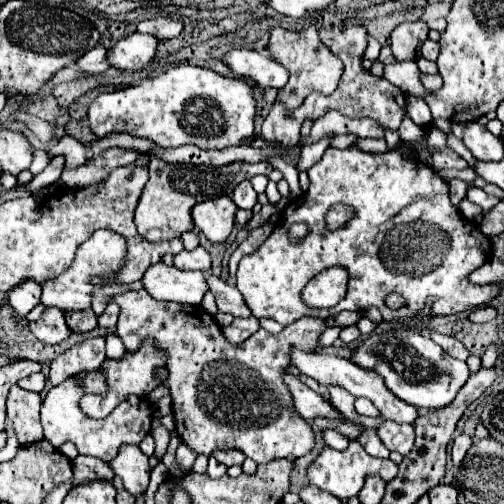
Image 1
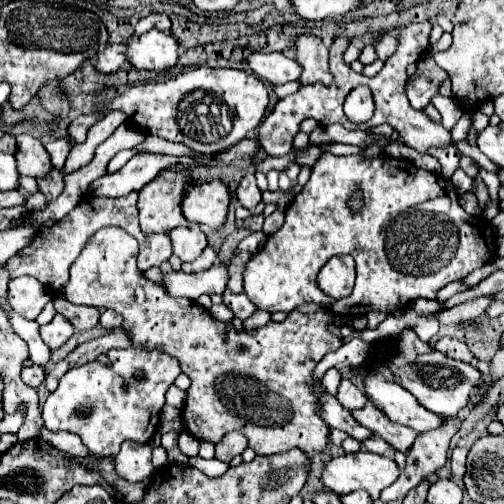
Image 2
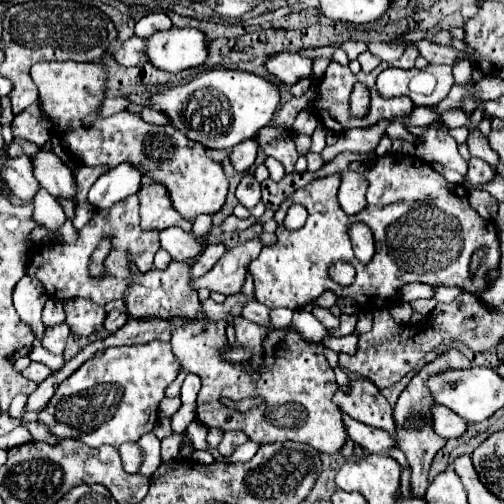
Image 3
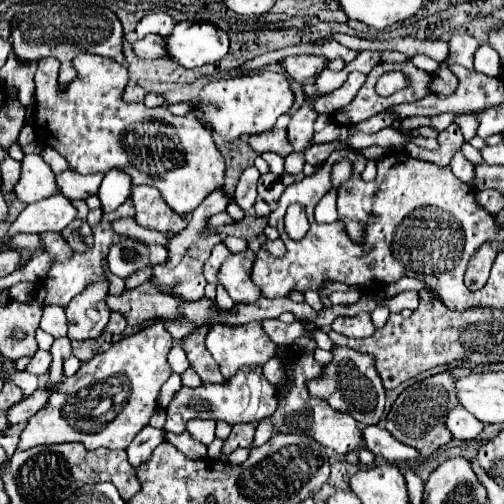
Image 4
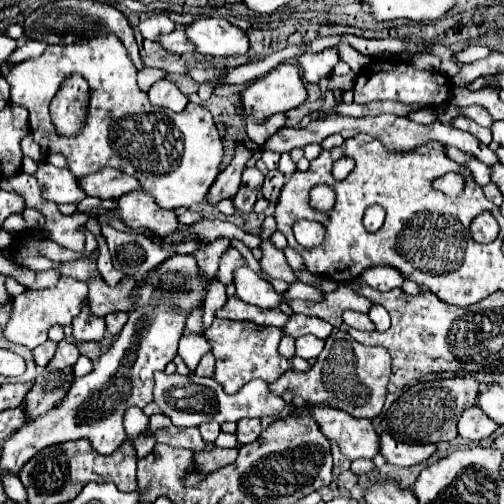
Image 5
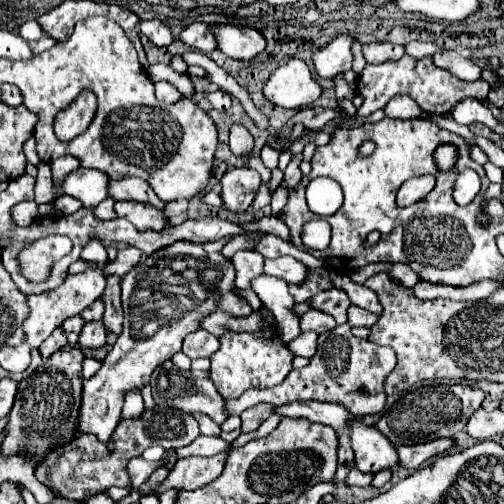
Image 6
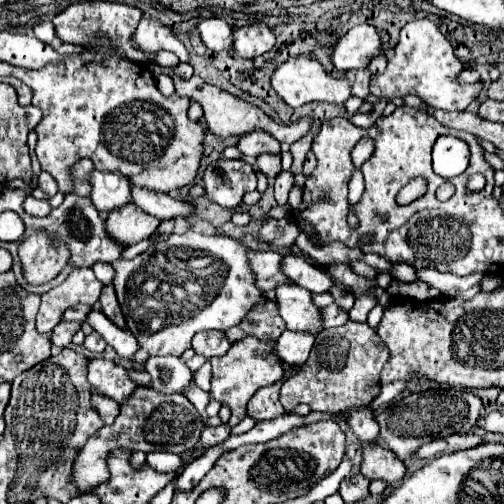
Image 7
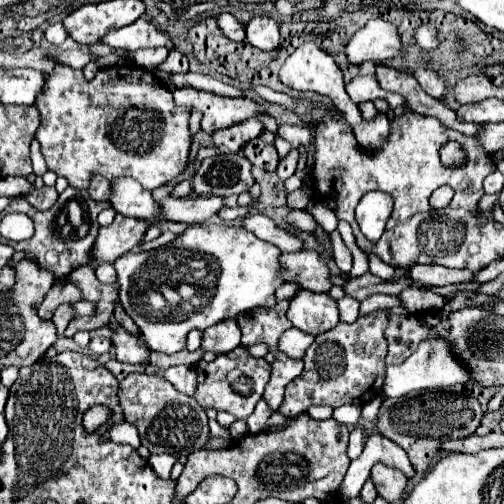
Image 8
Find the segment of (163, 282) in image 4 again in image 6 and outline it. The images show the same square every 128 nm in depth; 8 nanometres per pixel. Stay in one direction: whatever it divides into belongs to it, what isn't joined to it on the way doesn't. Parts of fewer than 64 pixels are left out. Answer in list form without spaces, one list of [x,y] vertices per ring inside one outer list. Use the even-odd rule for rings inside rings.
[[[234,124],[230,128],[230,150],[236,154],[236,156],[248,156],[254,148],[254,140],[250,136],[250,132],[240,126],[240,124]],[[256,232],[252,238],[244,238],[244,236],[234,236],[234,238],[230,238],[230,240],[226,242],[226,246],[222,248],[222,256],[224,256],[224,258],[232,258],[232,254],[238,252],[238,250],[250,250],[252,244],[254,244],[260,236],[262,236],[262,234]]]

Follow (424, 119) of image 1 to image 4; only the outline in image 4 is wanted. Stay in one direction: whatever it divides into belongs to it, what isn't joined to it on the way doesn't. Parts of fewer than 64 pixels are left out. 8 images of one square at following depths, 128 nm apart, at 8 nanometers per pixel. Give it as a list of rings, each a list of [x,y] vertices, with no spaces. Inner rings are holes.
[[[442,62],[438,66],[438,70],[432,72],[432,80],[428,84],[428,90],[430,90],[430,94],[452,94],[456,90],[456,86],[458,86],[456,76],[452,74],[450,66],[446,62]],[[399,71],[386,72],[384,76],[380,76],[380,82],[376,82],[376,92],[380,96],[390,96],[407,85],[407,78],[403,73]]]

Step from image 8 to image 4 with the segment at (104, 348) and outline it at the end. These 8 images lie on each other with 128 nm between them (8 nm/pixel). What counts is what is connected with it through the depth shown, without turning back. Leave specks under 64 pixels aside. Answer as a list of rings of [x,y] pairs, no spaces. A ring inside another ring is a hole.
[[[44,232],[40,234],[40,240],[44,244],[44,250],[54,258],[54,260],[68,260],[72,256],[70,246],[62,238],[60,232]],[[108,282],[90,284],[80,296],[76,296],[68,308],[68,338],[70,340],[88,340],[98,338],[110,316],[110,308],[104,298],[108,294]]]

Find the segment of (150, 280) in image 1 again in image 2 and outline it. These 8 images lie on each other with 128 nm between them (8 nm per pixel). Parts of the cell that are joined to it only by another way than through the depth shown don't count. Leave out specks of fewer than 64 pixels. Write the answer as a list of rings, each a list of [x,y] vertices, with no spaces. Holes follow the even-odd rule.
[[[168,262],[160,266],[162,270],[162,286],[172,298],[188,298],[198,300],[202,294],[222,294],[228,282],[228,268],[222,264],[214,264],[208,272],[192,272],[186,274],[182,270],[174,270]]]

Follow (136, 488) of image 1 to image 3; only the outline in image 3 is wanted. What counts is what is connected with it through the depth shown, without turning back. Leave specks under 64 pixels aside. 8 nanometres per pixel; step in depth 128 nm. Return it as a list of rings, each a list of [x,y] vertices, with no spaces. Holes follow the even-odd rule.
[[[32,420],[32,422],[22,422],[22,426],[28,428],[28,432],[32,434],[32,440],[40,440],[40,442],[48,442],[48,444],[58,444],[62,442],[58,436],[54,436],[50,432],[50,428],[46,424],[42,424],[40,420]],[[136,442],[132,444],[122,444],[120,446],[120,456],[122,456],[122,464],[124,464],[124,470],[128,474],[136,474],[140,470],[140,464],[142,464],[142,450]]]

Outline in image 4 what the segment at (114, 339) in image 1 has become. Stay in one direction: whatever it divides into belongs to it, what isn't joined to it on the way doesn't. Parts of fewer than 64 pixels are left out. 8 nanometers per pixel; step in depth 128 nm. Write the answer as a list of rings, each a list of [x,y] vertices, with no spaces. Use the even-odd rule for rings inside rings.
[[[154,322],[138,334],[114,342],[108,352],[84,362],[72,378],[66,378],[58,392],[54,390],[48,404],[32,416],[20,434],[18,450],[60,442],[82,442],[88,450],[100,446],[112,450],[128,448],[134,436],[148,426],[156,412],[158,392],[172,374],[166,360],[170,348],[172,336],[160,322]]]

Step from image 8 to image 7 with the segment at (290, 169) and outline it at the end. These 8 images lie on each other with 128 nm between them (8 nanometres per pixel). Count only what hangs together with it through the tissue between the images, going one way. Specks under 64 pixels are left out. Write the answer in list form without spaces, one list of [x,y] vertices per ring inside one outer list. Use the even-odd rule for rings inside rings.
[[[280,172],[274,180],[274,198],[276,202],[282,206],[282,204],[288,204],[288,192],[290,188],[294,186],[294,176],[292,172]]]

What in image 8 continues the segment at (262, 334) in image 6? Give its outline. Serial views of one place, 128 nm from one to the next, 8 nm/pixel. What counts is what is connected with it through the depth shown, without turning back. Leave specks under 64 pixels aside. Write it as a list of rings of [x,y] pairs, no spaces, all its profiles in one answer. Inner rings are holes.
[[[244,346],[234,348],[228,354],[216,356],[212,362],[200,360],[196,364],[198,374],[198,388],[196,388],[196,402],[202,408],[216,408],[230,412],[238,420],[248,418],[254,412],[254,406],[262,398],[262,392],[270,380],[270,364],[264,358],[254,358]]]

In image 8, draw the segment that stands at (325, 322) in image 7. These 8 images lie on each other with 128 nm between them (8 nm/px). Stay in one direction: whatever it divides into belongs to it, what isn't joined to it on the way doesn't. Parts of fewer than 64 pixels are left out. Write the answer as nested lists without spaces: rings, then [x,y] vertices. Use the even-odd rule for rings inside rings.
[[[344,296],[342,300],[338,300],[340,306],[340,322],[354,322],[358,318],[358,306],[360,302],[356,302],[350,296]]]

